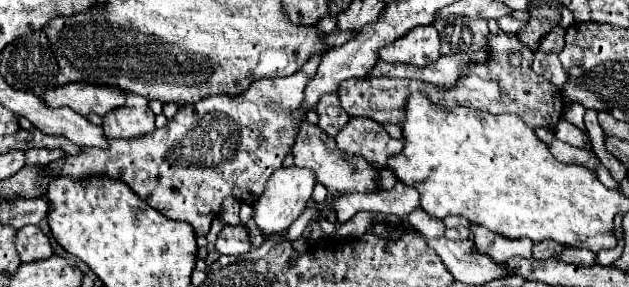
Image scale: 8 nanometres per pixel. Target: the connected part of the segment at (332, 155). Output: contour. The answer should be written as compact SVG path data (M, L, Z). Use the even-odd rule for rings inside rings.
M308 120L298 122L298 136L292 146L292 154L294 154L294 164L300 168L314 170L318 182L322 182L330 190L330 194L336 194L336 192L342 192L342 194L374 192L376 190L374 180L378 176L378 170L368 166L366 160L360 160L360 156L344 156L336 148L334 138L326 136L326 132L322 132L320 126L310 124Z

